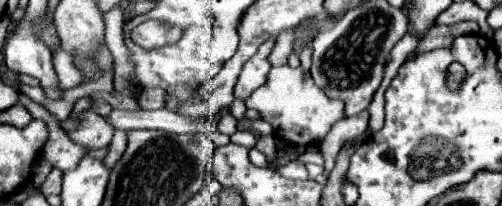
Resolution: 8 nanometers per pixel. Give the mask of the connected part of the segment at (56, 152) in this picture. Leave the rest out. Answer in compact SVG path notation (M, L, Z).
M20 96L20 104L26 106L26 110L32 114L32 116L38 116L40 120L44 120L50 128L50 138L48 142L44 144L42 148L42 154L44 158L56 166L58 170L62 172L68 172L68 170L74 170L78 166L78 162L82 160L82 156L86 154L86 150L80 150L80 146L72 146L72 142L68 142L66 138L66 132L60 128L60 124L56 122L56 118L44 110L40 104L32 102L28 96Z

